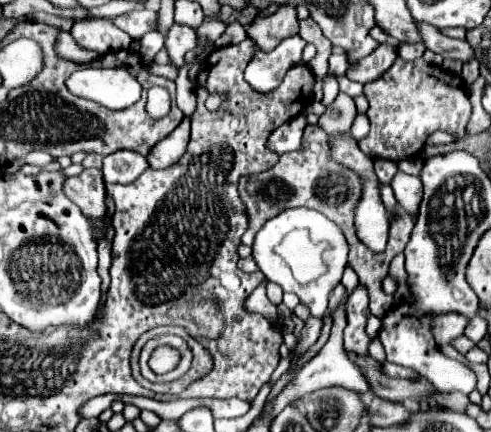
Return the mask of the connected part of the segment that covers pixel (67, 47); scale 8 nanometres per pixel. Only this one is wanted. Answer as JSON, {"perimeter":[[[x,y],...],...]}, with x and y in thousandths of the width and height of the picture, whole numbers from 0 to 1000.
{"perimeter":[[[120,72],[116,81],[116,100],[112,100],[112,123],[124,127],[128,137],[136,141],[149,141],[149,146],[177,146],[177,141],[189,141],[198,127],[193,123],[181,123],[173,113],[165,113],[136,72]]]}

